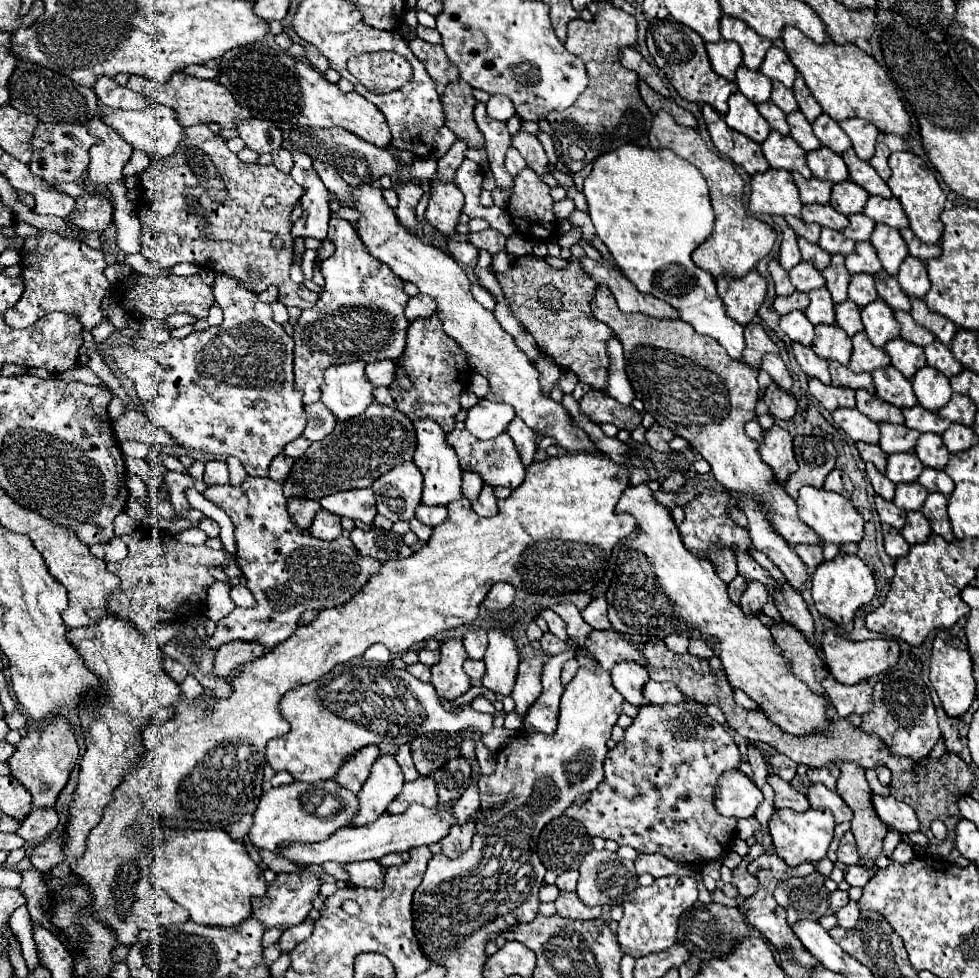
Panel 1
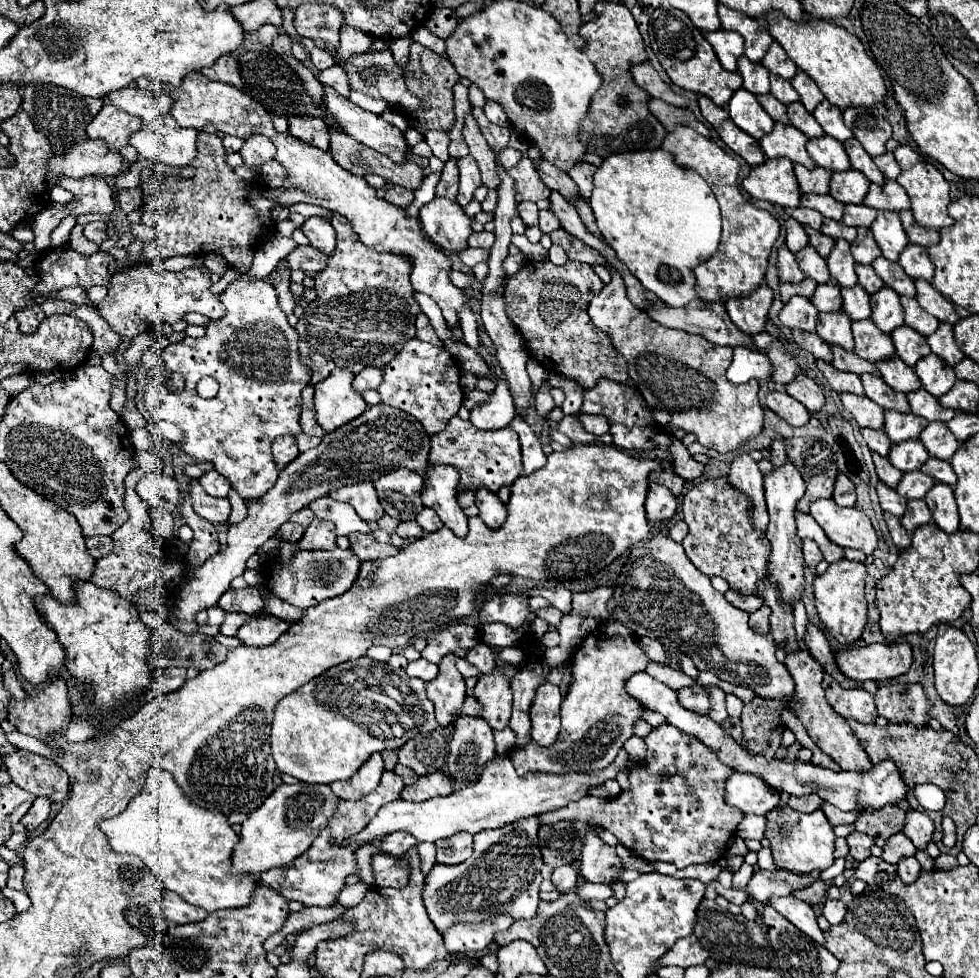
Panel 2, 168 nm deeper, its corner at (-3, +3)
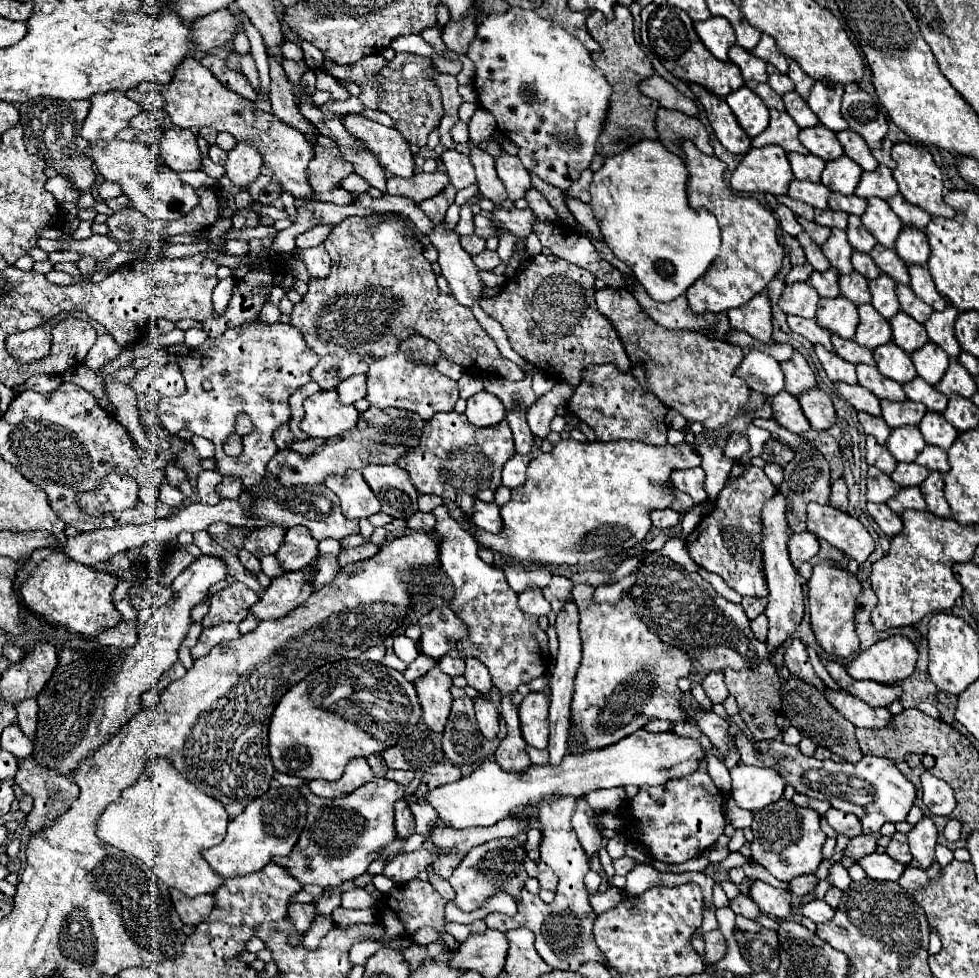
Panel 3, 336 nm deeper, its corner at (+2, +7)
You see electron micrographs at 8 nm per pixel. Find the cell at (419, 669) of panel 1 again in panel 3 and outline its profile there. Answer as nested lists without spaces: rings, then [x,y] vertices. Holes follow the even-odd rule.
[[[421,653],[413,663],[409,663],[409,665],[407,665],[407,669],[403,671],[403,675],[413,683],[415,679],[423,677],[423,675],[425,675],[425,673],[435,665],[435,663],[437,663],[437,661],[433,661],[431,657],[425,657],[425,655]]]

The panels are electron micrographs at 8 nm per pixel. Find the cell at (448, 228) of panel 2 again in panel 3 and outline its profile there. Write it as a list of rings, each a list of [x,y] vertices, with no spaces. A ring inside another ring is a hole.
[[[441,221],[427,237],[439,251],[437,263],[441,267],[441,275],[453,289],[453,297],[461,305],[471,307],[473,301],[483,293],[483,283],[477,275],[477,267],[473,265],[471,255],[459,243],[461,235],[457,235],[455,229],[447,229],[447,223]]]

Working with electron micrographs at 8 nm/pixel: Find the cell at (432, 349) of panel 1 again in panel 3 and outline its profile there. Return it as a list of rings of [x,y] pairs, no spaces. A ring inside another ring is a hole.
[[[399,351],[389,357],[381,357],[373,361],[367,371],[367,401],[379,409],[407,409],[417,413],[423,421],[429,421],[439,411],[453,411],[457,399],[457,383],[437,371],[435,363],[417,363],[413,351]]]

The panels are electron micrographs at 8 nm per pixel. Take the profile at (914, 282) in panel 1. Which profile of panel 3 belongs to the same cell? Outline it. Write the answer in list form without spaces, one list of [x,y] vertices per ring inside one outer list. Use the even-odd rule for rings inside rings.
[[[901,229],[897,241],[895,241],[895,253],[907,263],[907,265],[927,265],[929,259],[929,243],[925,233],[917,233],[917,229]]]

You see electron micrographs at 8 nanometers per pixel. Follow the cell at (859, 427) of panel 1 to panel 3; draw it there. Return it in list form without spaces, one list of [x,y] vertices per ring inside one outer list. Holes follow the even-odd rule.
[[[835,383],[839,395],[849,403],[853,405],[857,411],[865,411],[873,417],[881,417],[881,407],[879,407],[879,399],[867,391],[865,387],[861,385],[847,385],[847,383]]]

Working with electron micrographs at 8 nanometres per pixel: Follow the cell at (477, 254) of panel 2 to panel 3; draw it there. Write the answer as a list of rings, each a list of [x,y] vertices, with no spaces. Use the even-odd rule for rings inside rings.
[[[485,249],[483,253],[479,253],[479,255],[473,255],[473,263],[477,265],[477,269],[485,269],[485,271],[493,271],[499,263],[501,263],[501,259],[499,259],[499,255],[495,253],[495,251],[489,251],[489,249]]]

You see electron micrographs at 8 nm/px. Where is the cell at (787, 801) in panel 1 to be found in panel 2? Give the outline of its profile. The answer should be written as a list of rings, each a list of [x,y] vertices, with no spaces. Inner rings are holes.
[[[806,795],[806,797],[800,797],[800,799],[792,799],[794,803],[794,809],[796,811],[802,811],[802,813],[810,813],[810,811],[816,811],[822,807],[822,799],[818,795]]]

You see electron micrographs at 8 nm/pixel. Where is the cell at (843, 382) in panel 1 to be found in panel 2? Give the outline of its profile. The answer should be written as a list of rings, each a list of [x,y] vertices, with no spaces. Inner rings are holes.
[[[834,345],[832,347],[834,351],[834,361],[832,365],[840,371],[850,371],[850,373],[856,373],[856,375],[862,375],[862,373],[872,373],[872,375],[878,375],[878,369],[874,363],[858,357],[856,353],[850,353],[850,351],[844,351],[840,345]]]

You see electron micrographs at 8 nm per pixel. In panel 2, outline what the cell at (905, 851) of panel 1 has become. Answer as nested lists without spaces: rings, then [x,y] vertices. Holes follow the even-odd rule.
[[[906,857],[898,863],[898,877],[902,883],[914,883],[920,877],[920,863],[914,857]]]

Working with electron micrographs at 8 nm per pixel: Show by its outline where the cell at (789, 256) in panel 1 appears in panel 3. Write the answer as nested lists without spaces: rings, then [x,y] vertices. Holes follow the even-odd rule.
[[[779,205],[779,207],[775,209],[775,215],[777,215],[779,225],[781,225],[781,229],[783,229],[785,233],[789,233],[789,235],[797,237],[797,235],[803,231],[803,227],[797,223],[795,215],[793,215],[785,205]]]

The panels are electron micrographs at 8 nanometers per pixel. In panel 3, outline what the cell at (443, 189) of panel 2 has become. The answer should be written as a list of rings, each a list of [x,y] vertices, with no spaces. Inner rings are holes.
[[[447,185],[447,187],[445,187],[441,193],[437,193],[435,197],[421,201],[419,207],[429,215],[429,219],[431,219],[433,223],[443,221],[447,207],[449,207],[449,205],[453,203],[453,199],[455,199],[455,193],[457,193],[455,187],[453,187],[453,185]]]

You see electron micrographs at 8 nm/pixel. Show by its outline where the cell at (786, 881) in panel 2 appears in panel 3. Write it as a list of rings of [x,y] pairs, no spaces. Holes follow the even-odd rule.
[[[801,875],[801,877],[795,877],[793,881],[789,881],[789,891],[793,895],[803,897],[803,895],[811,893],[815,889],[815,885],[817,885],[817,877],[815,875]]]

